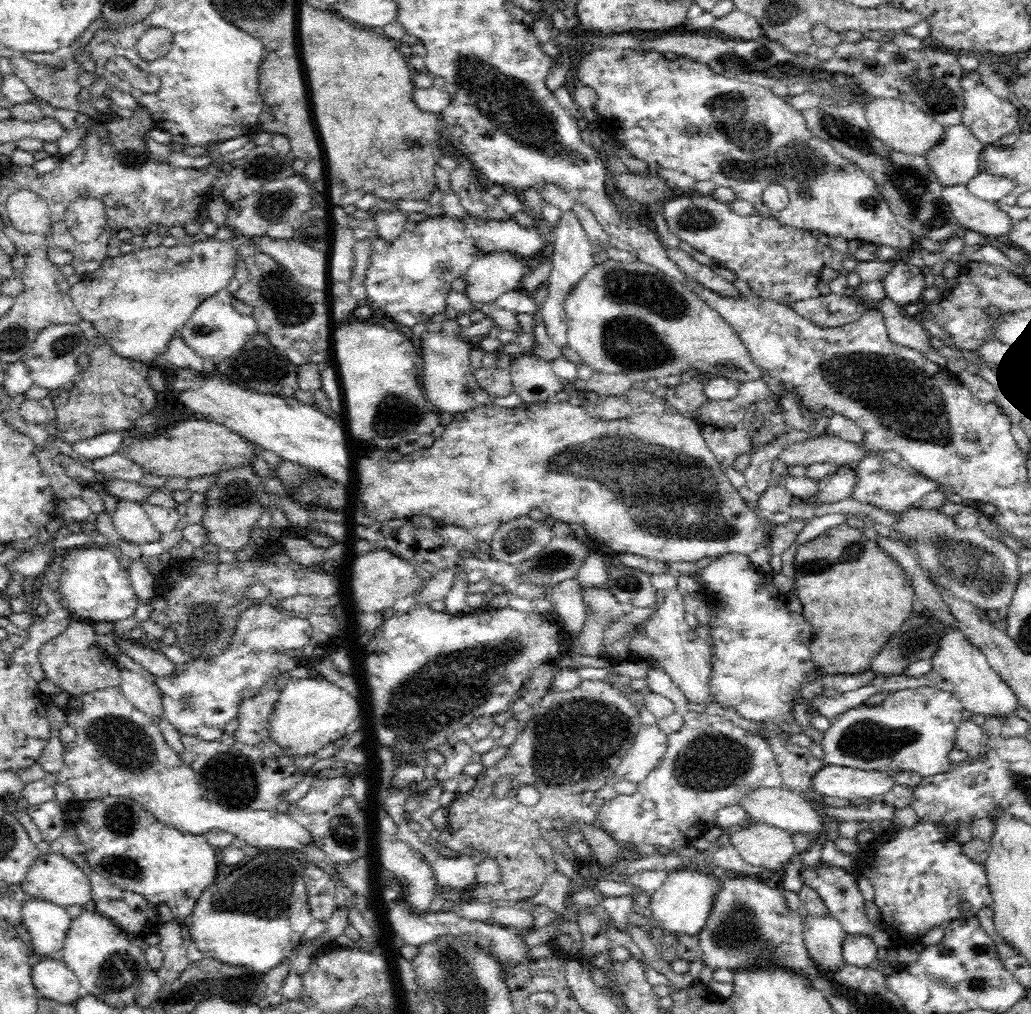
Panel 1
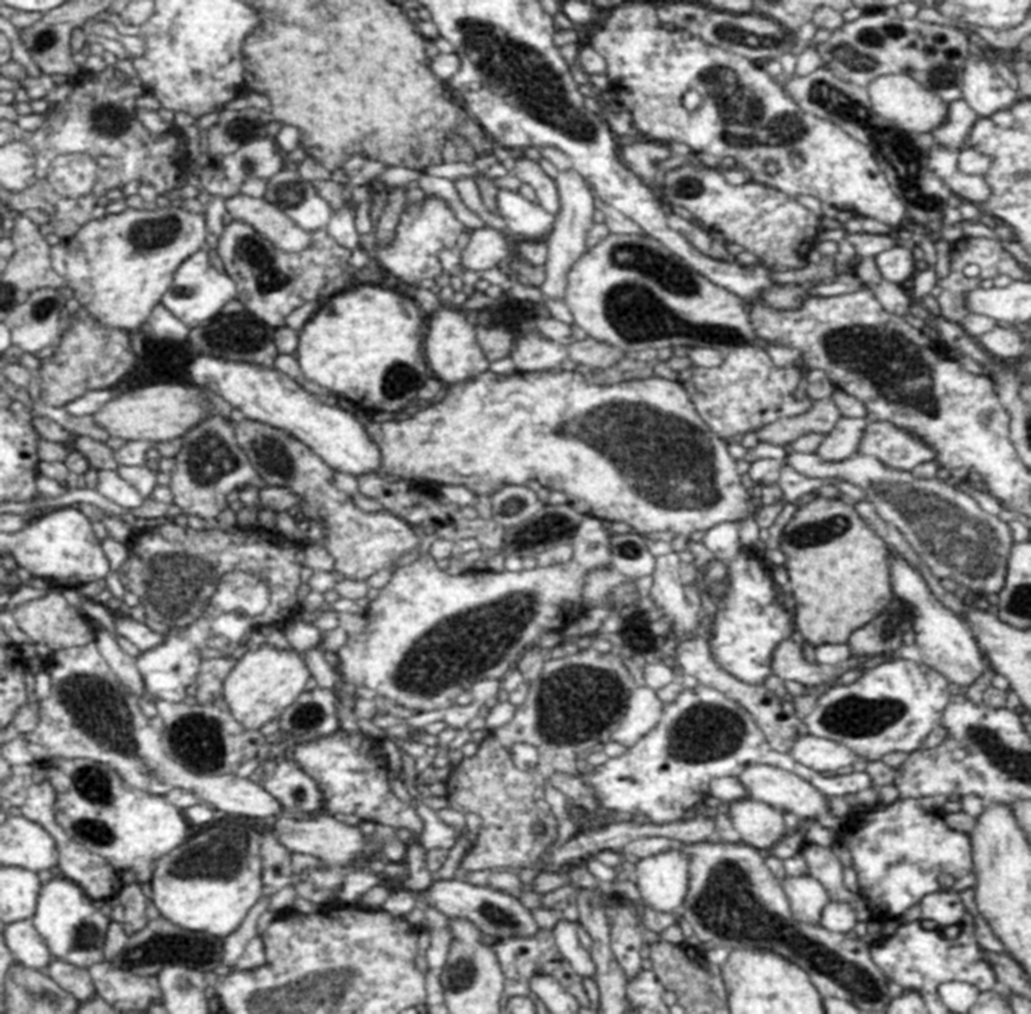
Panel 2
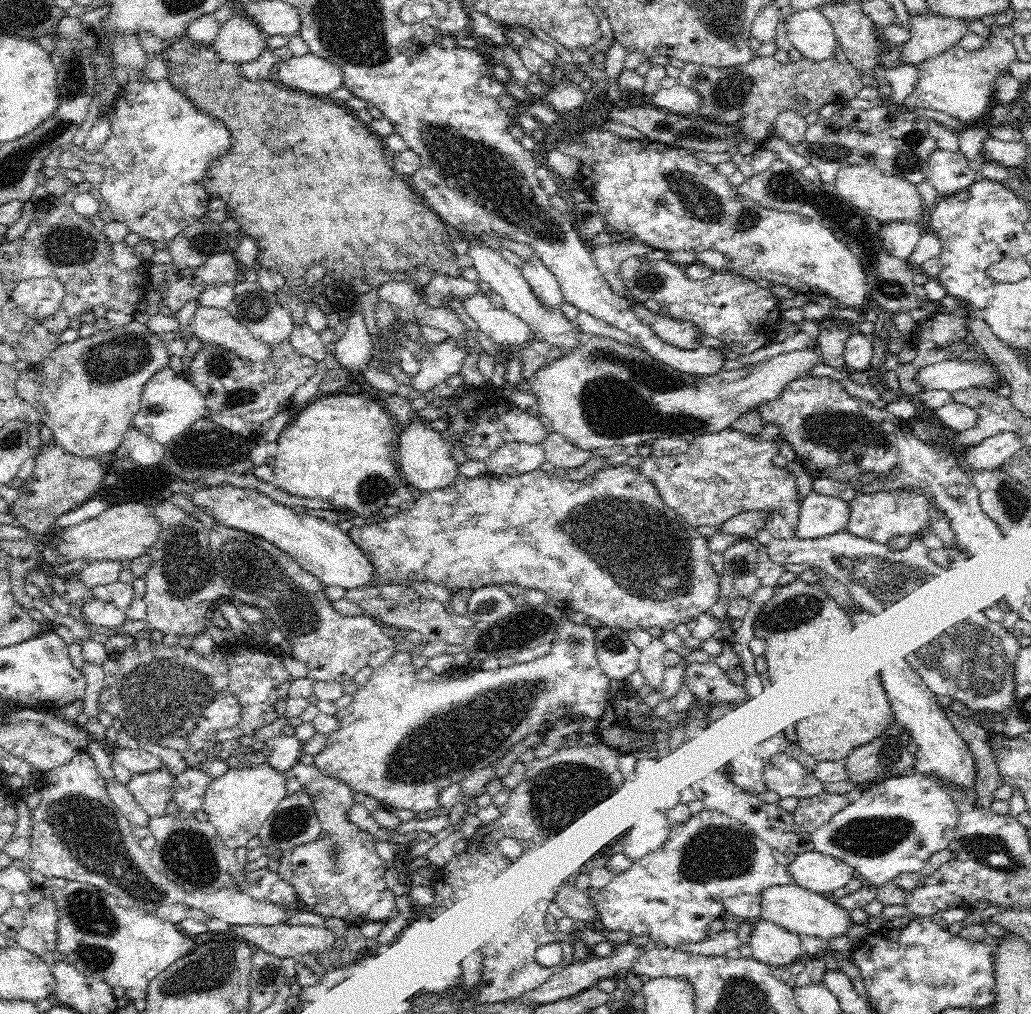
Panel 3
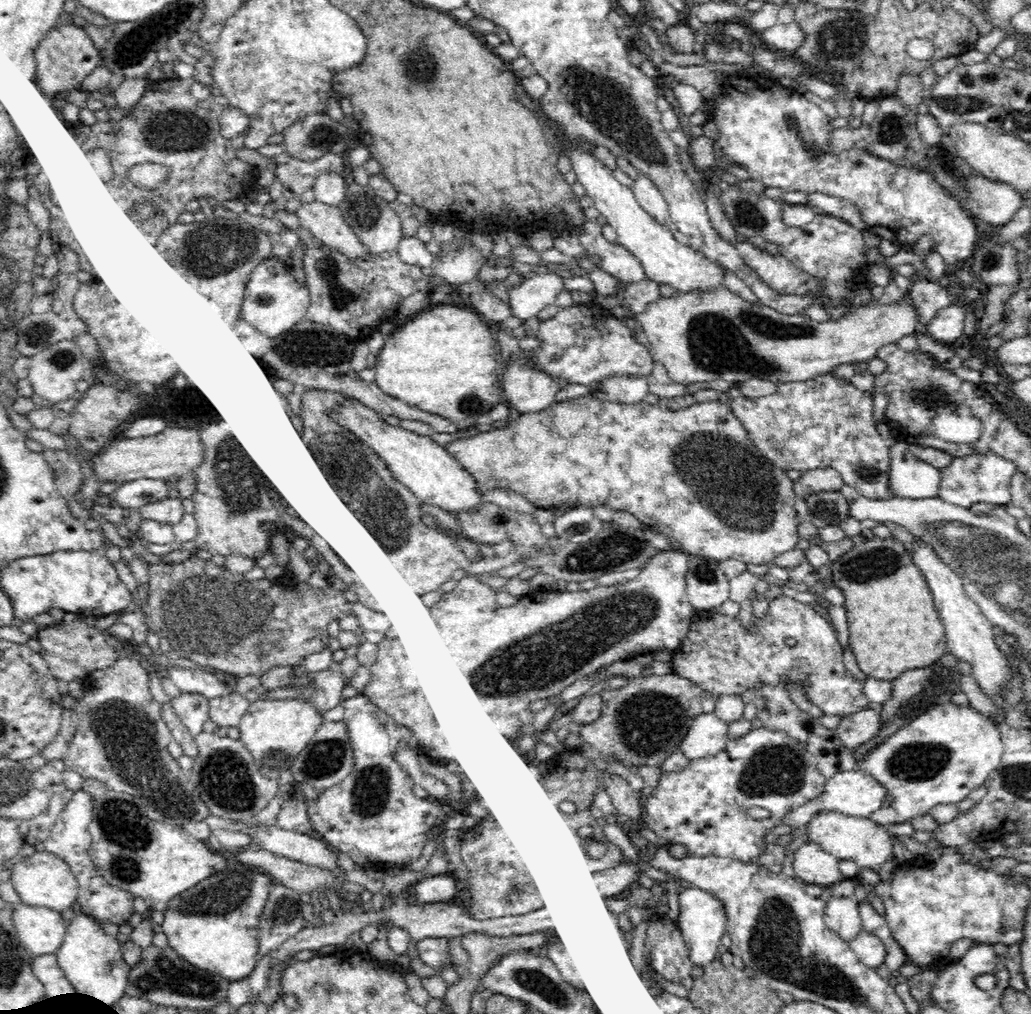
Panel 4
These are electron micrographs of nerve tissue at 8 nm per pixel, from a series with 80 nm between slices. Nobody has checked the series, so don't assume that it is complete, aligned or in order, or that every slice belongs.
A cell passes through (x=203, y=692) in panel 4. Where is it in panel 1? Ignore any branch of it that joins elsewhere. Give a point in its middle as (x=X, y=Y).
(x=156, y=663)

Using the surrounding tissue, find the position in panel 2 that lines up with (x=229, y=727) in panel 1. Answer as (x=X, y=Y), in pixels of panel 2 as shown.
(x=196, y=689)

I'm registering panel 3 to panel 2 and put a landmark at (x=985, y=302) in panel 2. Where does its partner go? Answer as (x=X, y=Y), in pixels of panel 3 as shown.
(x=952, y=377)

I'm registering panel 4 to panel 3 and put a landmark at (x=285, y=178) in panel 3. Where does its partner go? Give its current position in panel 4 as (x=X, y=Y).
(x=411, y=87)

